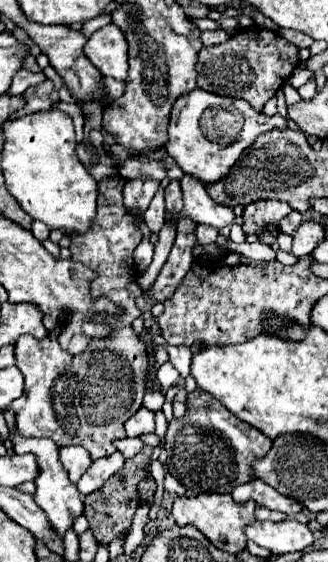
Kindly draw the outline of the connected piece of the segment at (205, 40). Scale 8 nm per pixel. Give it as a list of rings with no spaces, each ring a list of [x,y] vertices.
[[[205,31],[205,33],[201,33],[201,43],[203,43],[203,47],[209,47],[209,45],[215,45],[215,43],[226,42],[230,37],[225,31],[221,31],[221,33]]]

